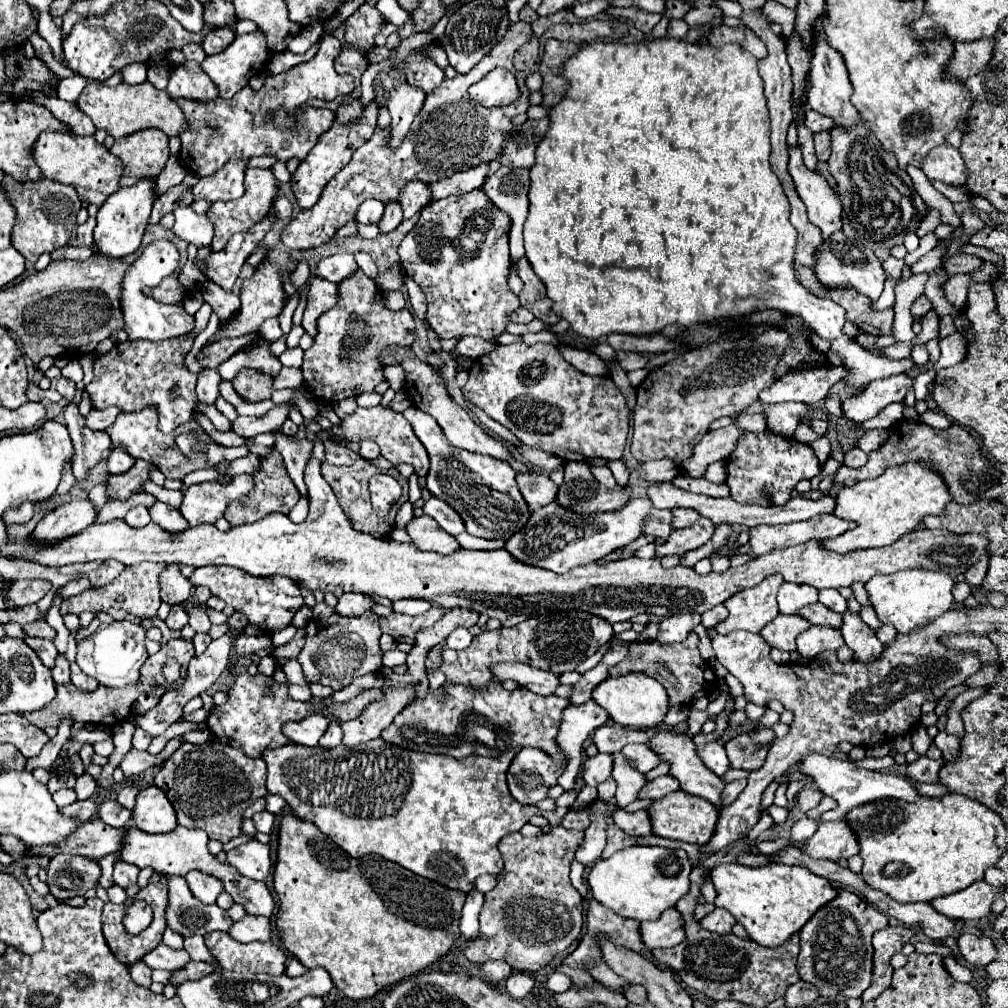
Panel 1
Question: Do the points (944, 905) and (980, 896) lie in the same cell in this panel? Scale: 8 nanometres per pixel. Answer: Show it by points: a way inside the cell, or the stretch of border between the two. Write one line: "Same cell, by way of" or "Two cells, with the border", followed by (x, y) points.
Same cell, by way of (962, 905)

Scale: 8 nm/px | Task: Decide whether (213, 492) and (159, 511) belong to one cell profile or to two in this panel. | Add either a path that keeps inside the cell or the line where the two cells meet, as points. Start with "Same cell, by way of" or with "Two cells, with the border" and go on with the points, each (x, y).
Two cells, with the border (179, 509), (180, 513), (182, 514), (182, 517), (184, 517), (184, 519), (188, 522), (189, 526)

